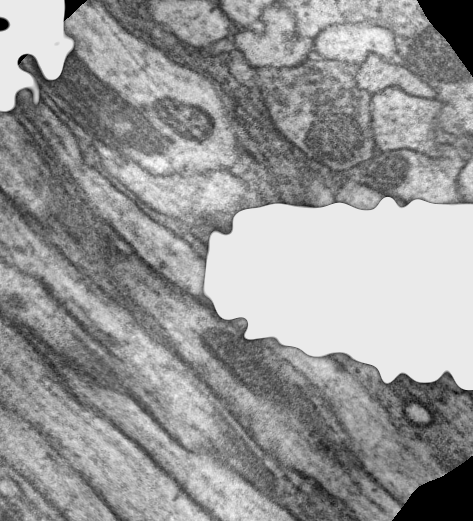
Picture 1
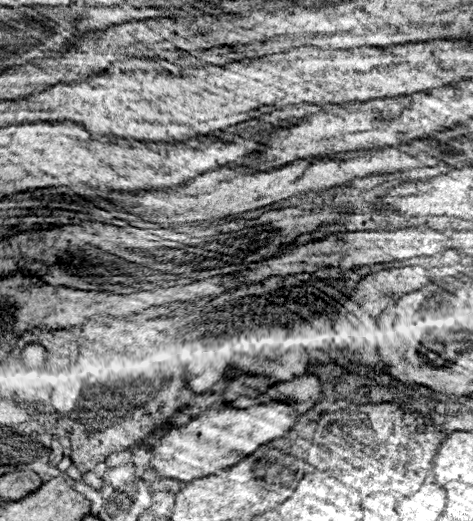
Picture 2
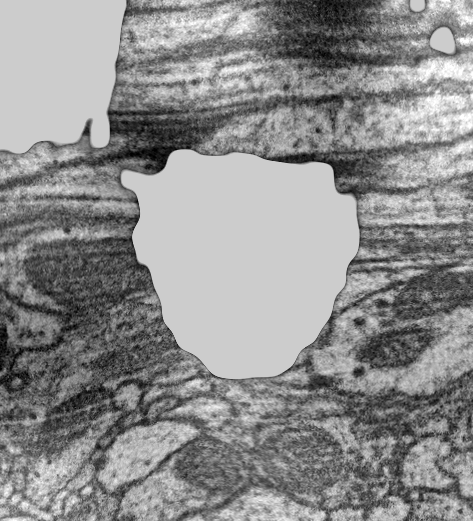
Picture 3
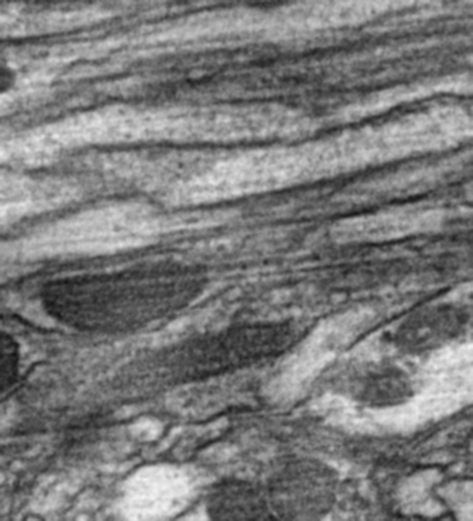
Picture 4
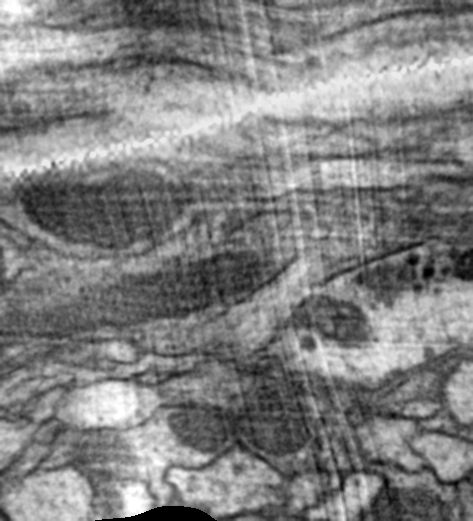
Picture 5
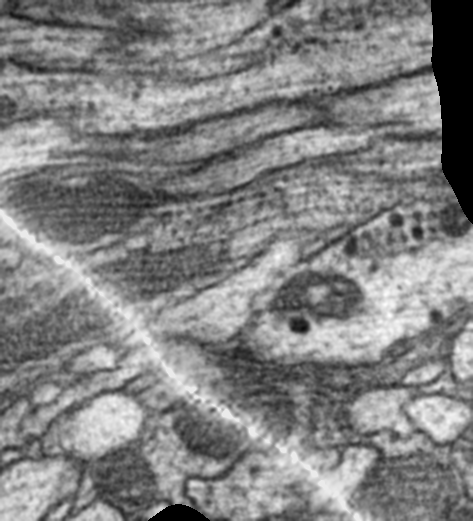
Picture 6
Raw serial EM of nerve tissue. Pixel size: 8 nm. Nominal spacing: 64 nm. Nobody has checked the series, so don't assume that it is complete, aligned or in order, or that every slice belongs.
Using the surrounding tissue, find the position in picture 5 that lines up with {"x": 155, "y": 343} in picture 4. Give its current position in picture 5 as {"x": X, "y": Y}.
{"x": 139, "y": 269}

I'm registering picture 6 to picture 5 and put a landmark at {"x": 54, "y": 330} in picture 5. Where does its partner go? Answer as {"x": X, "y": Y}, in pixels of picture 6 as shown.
{"x": 38, "y": 349}

